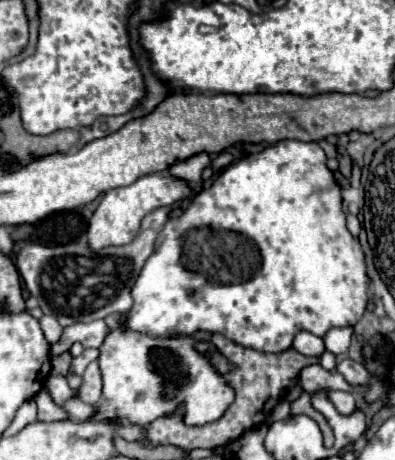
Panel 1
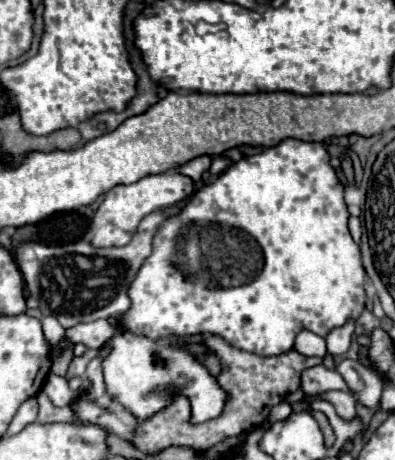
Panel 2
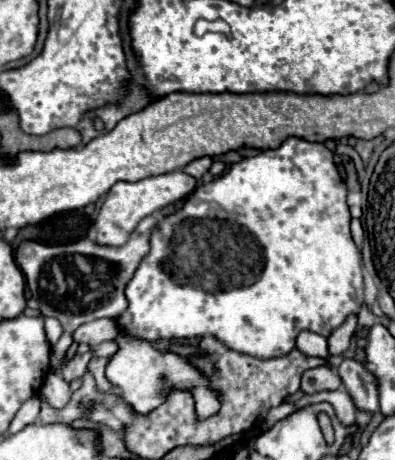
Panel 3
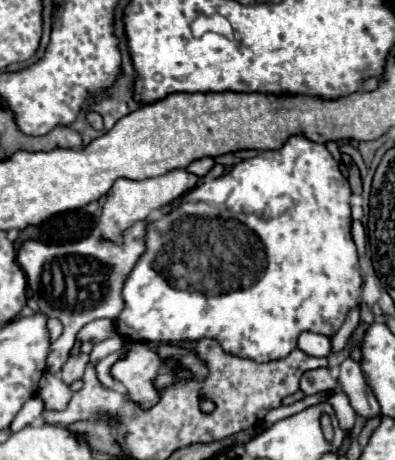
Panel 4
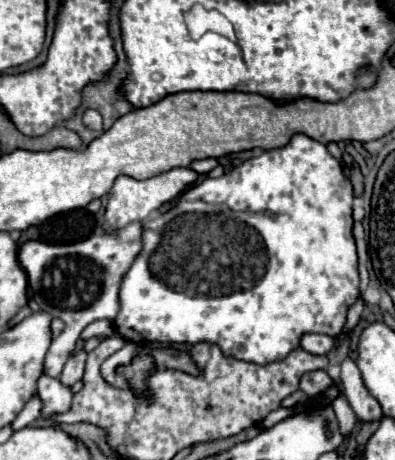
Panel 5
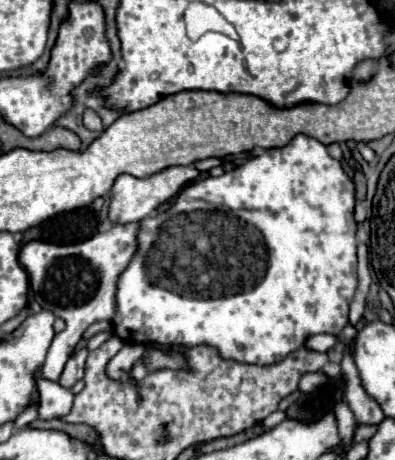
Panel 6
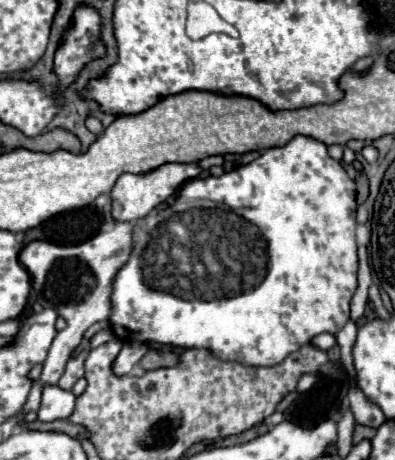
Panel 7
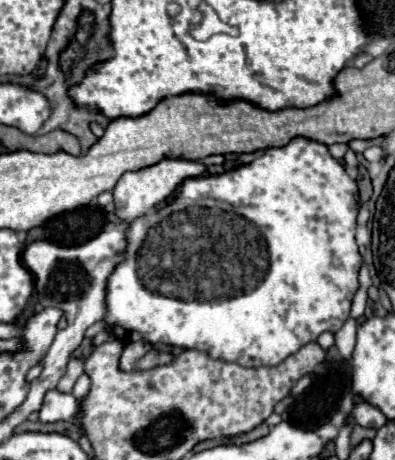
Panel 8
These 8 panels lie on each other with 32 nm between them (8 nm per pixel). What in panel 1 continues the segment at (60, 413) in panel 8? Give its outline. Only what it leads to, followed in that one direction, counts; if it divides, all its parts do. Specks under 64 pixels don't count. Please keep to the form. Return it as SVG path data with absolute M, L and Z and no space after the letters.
M50 376L50 378L46 380L46 390L48 390L50 398L52 398L58 406L64 406L64 402L76 394L76 392L68 386L68 382L66 382L64 376Z

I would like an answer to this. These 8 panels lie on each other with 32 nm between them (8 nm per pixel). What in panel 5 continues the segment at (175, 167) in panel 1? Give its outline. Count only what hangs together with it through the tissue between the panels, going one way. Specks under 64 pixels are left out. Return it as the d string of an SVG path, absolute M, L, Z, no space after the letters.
M204 158L204 160L196 160L190 168L196 170L198 174L208 174L214 166L218 166L218 160L216 158Z

